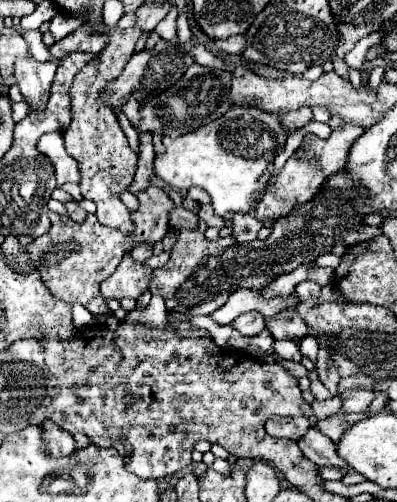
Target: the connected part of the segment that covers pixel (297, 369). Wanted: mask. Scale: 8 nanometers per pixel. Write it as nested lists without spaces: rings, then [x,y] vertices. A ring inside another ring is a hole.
[[[278,359],[278,363],[288,371],[288,373],[292,373],[296,379],[300,379],[300,377],[306,377],[308,375],[308,369],[302,365],[302,363],[294,363],[294,361],[280,361]]]

